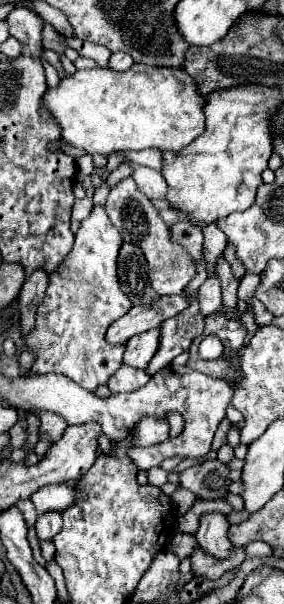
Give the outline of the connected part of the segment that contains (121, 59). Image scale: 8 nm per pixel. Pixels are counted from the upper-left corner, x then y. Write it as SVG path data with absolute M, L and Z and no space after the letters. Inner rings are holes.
M115 52L115 54L111 54L111 58L109 58L109 68L111 68L111 70L127 70L127 68L131 68L131 66L133 66L133 58L127 56L125 52Z

